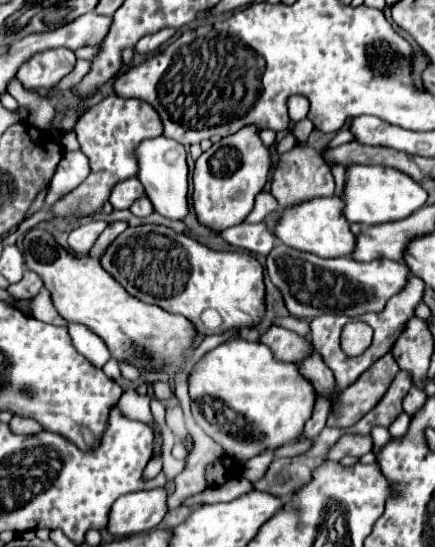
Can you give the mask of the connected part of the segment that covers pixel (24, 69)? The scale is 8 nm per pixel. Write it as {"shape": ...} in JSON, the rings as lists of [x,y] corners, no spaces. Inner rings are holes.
{"shape":[[[53,48],[43,50],[29,58],[29,62],[23,62],[17,80],[25,88],[51,88],[55,86],[63,76],[67,76],[75,66],[75,52],[69,48]]]}

